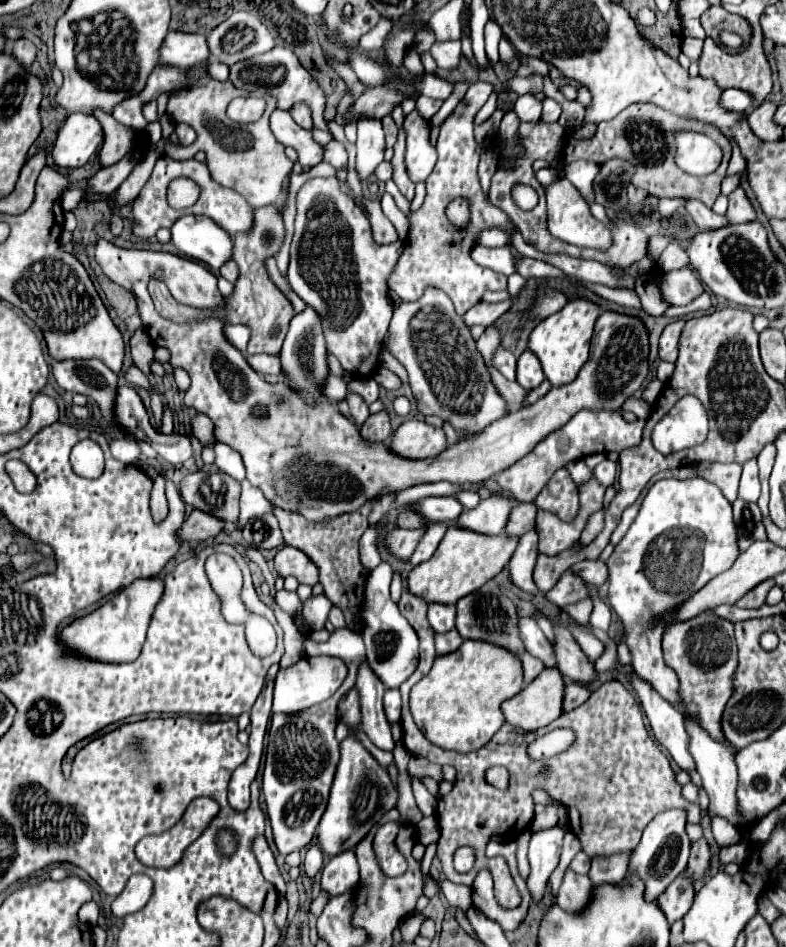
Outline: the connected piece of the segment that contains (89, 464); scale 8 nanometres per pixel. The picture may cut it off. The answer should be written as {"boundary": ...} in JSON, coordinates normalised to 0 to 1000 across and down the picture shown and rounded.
{"boundary":[[[111,463],[99,467],[90,477],[93,496],[107,505],[126,505],[134,493],[127,471]]]}

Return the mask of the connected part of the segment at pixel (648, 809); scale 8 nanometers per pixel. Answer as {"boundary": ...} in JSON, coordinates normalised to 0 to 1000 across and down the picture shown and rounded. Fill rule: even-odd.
{"boundary":[[[515,623],[508,636],[508,644],[528,663],[536,676],[533,703],[523,712],[523,716],[518,716],[508,724],[510,735],[513,735],[513,746],[510,746],[513,788],[525,798],[538,798],[553,807],[574,807],[584,815],[576,834],[569,841],[561,841],[556,849],[556,868],[561,874],[561,885],[556,889],[556,906],[564,912],[564,923],[569,929],[579,933],[599,936],[607,921],[615,914],[620,914],[630,931],[630,950],[640,959],[658,959],[660,955],[658,936],[650,927],[645,910],[639,905],[617,906],[617,893],[627,883],[645,881],[653,872],[655,872],[655,879],[670,874],[670,870],[678,866],[678,843],[676,843],[678,832],[691,832],[696,834],[698,841],[711,843],[711,847],[719,849],[726,862],[726,872],[734,872],[726,876],[739,887],[742,900],[749,906],[775,904],[775,902],[808,895],[813,891],[813,885],[821,872],[831,866],[831,857],[846,857],[854,853],[874,853],[879,868],[889,870],[889,862],[892,862],[889,851],[874,847],[866,841],[866,830],[859,826],[859,817],[851,809],[849,798],[838,792],[836,784],[826,779],[826,773],[818,765],[818,754],[813,750],[808,735],[785,718],[770,720],[767,724],[762,724],[742,746],[714,754],[709,760],[704,760],[696,767],[696,771],[658,775],[653,773],[648,765],[640,765],[637,771],[627,777],[625,781],[627,786],[599,796],[571,794],[543,784],[543,779],[538,777],[538,773],[531,769],[531,765],[523,758],[520,731],[528,724],[528,720],[536,718],[548,707],[548,701],[556,693],[553,680],[551,680],[553,667],[548,665],[548,659],[543,657],[543,636],[538,636],[536,631]],[[706,769],[729,769],[734,777],[732,786],[721,794],[696,805],[676,805],[670,798],[670,786],[678,784],[681,777],[693,775]],[[632,807],[642,809],[650,817],[648,834],[632,834],[617,826],[617,813]],[[584,893],[604,895],[604,914],[594,923],[584,923],[576,917],[576,902]]]}

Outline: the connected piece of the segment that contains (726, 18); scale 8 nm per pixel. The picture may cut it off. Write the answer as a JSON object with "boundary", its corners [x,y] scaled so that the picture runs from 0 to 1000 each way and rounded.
{"boundary":[[[905,6],[892,17],[892,27],[899,34],[899,38],[907,40],[907,42],[912,42],[912,38],[907,38],[907,36],[915,36],[917,32],[927,32],[927,34],[940,36],[948,46],[952,46],[953,40],[955,40],[953,25],[943,17],[935,17],[935,15],[922,13],[917,6]]]}

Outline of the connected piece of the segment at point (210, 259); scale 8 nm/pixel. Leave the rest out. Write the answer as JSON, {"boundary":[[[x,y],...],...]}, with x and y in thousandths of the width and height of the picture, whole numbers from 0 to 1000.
{"boundary":[[[240,226],[240,228],[228,230],[218,239],[218,256],[223,258],[223,262],[228,264],[230,270],[261,277],[271,285],[279,285],[284,281],[284,277],[296,275],[296,251],[286,243],[281,243],[281,239],[276,239],[263,228],[246,228],[246,226]]]}

